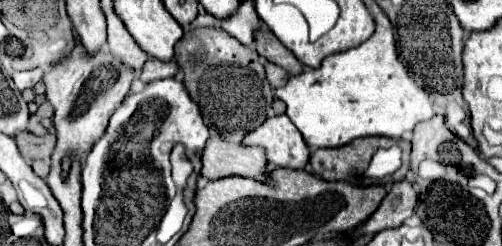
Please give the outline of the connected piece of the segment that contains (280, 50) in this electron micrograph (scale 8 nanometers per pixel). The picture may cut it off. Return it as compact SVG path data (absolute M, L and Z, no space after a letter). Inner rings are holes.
M262 25L256 33L254 33L254 39L256 39L256 51L266 57L270 63L276 63L280 65L282 69L286 69L290 75L296 75L296 73L302 73L304 65L272 35L272 31Z

